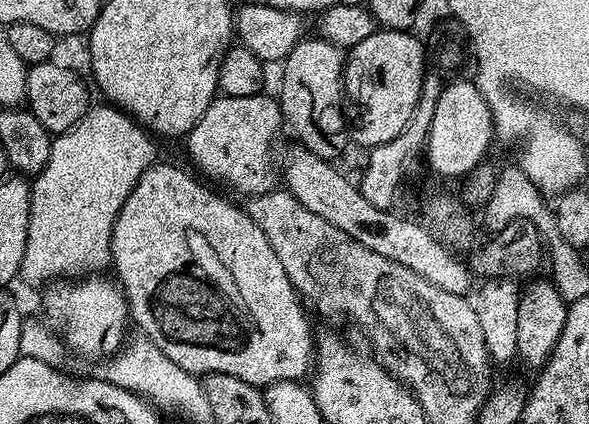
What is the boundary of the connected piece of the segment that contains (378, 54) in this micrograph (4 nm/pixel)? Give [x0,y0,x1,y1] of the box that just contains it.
[344,30,426,150]

